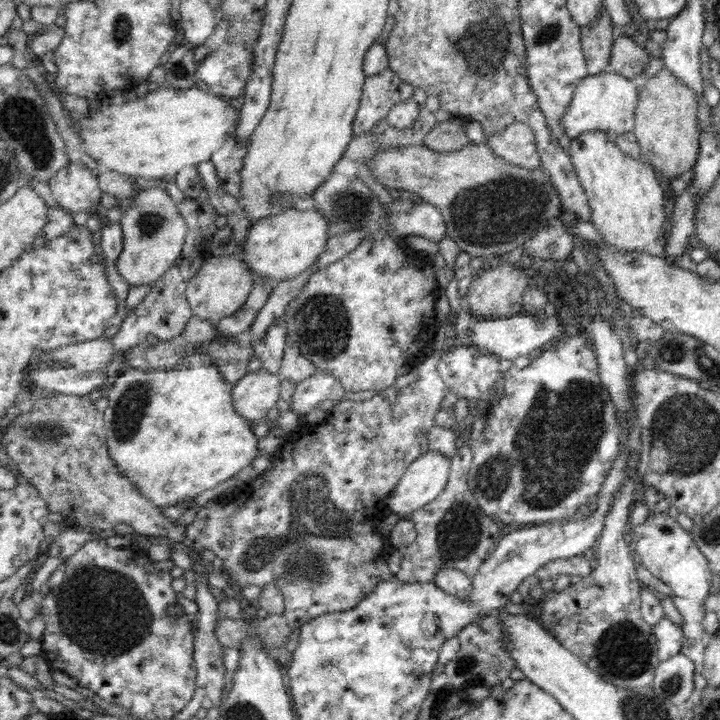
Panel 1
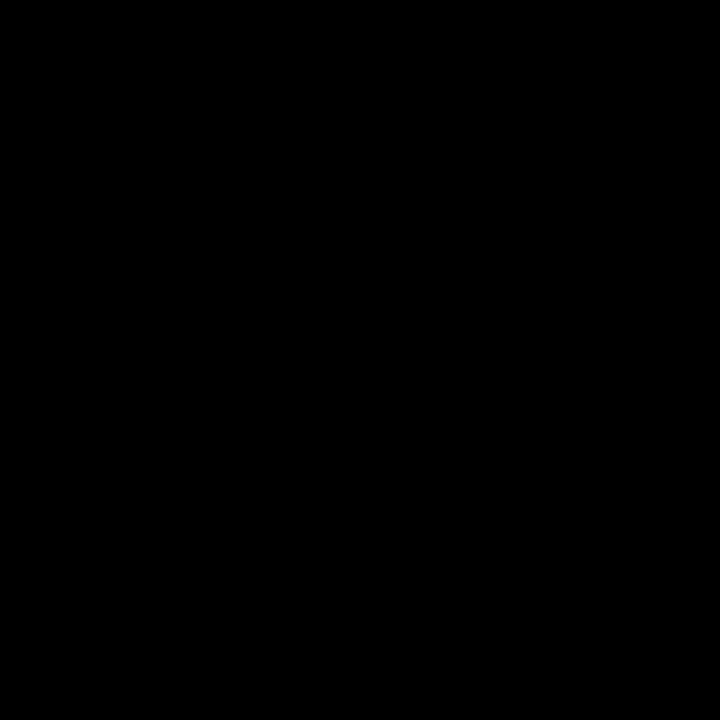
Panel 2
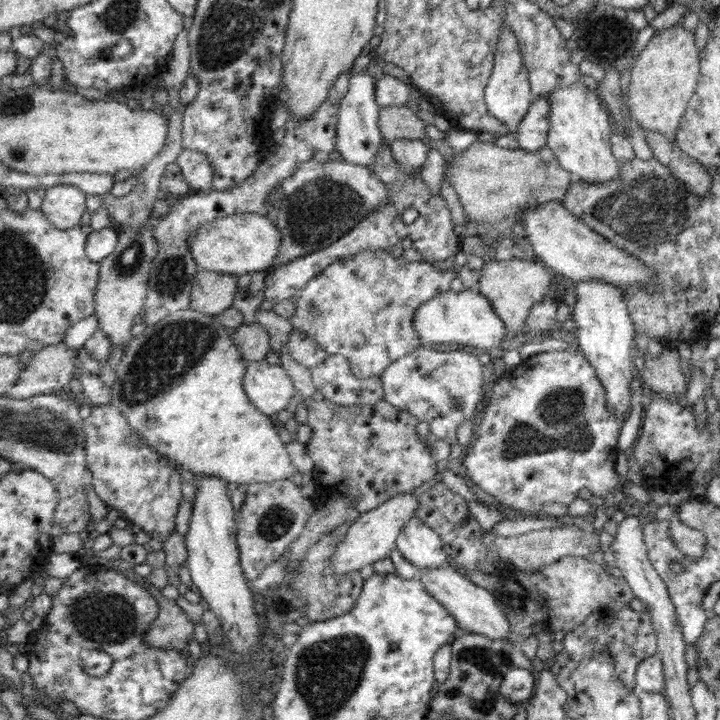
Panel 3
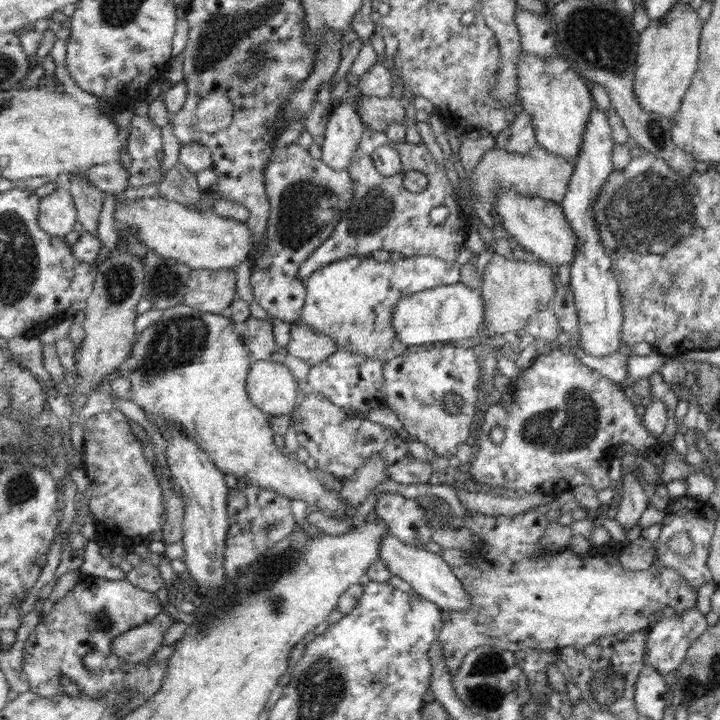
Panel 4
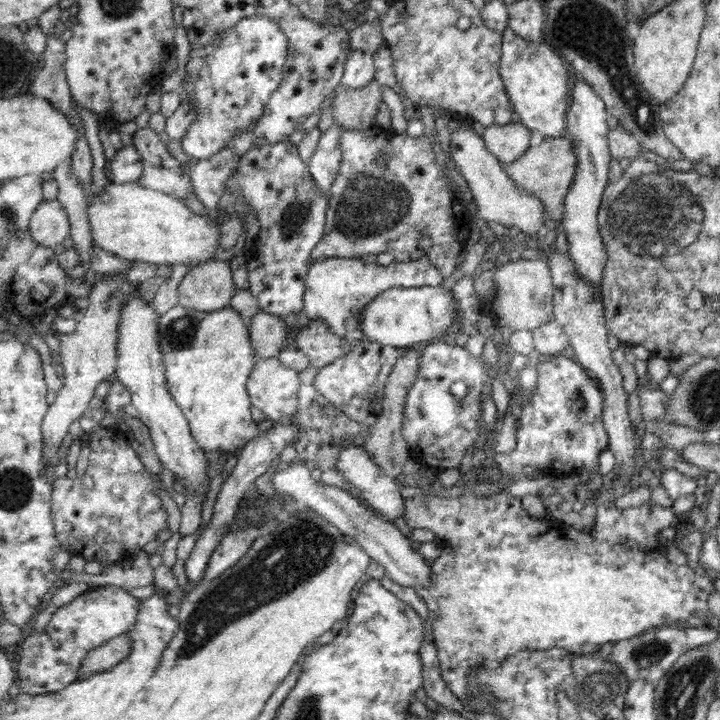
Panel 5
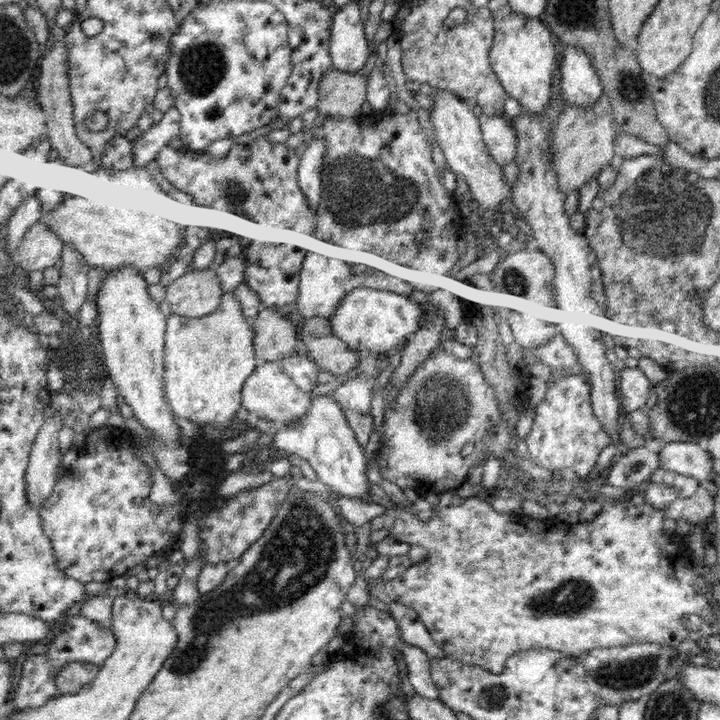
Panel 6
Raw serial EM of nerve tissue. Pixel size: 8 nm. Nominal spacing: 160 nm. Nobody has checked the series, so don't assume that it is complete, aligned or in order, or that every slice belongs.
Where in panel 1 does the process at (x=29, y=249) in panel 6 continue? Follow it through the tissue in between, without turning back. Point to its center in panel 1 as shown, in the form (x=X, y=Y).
(x=78, y=189)

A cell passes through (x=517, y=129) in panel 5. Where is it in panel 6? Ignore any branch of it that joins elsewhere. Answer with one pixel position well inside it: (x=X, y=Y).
(x=502, y=138)

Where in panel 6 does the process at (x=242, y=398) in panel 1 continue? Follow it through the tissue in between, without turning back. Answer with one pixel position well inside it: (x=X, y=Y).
(x=272, y=393)

